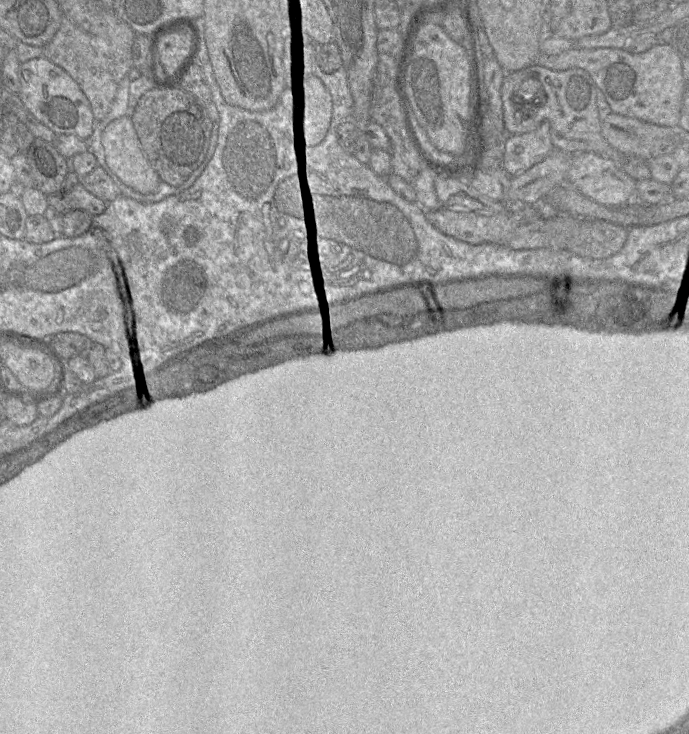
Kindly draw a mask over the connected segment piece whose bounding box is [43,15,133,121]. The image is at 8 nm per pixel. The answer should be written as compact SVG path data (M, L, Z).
M65 15L52 40L45 46L43 55L62 67L78 83L88 98L96 121L108 114L119 84L132 68L132 44L112 43L90 34Z

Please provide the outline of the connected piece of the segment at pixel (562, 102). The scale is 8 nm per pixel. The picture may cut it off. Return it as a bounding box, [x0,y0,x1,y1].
[501,62,651,181]

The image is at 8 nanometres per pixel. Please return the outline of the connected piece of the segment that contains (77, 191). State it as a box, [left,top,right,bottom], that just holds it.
[47,181,109,216]

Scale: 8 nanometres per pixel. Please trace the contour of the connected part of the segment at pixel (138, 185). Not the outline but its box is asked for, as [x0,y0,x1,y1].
[102,116,161,194]

